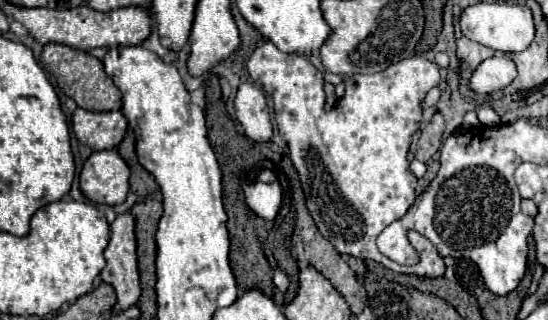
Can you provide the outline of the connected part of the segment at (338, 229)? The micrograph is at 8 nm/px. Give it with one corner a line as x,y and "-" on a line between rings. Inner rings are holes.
262,40
254,50
252,58
248,60
248,72
256,84
260,84
272,98
276,110
276,124
282,138
288,142
290,158
300,174
300,182
306,196
306,206
320,230
320,234
334,244
340,254
350,254
362,260
374,260
384,264
386,268
398,274
416,274
422,278
442,278
446,272
446,264
434,244
424,238
422,234
410,230
408,238
412,246
420,252
422,260
416,266
400,266
380,254
376,248
378,234
390,226
392,222
400,220
408,208
416,200
416,176
410,172
408,162
408,148
412,144
414,132
420,128
422,120
422,102
430,88
438,86
440,74
438,66
432,66
430,60
422,56
410,56
378,74
358,74
346,78
346,94
338,102
336,108
330,112
324,110
324,78
322,72
316,70
304,56
294,56
280,52
268,40

